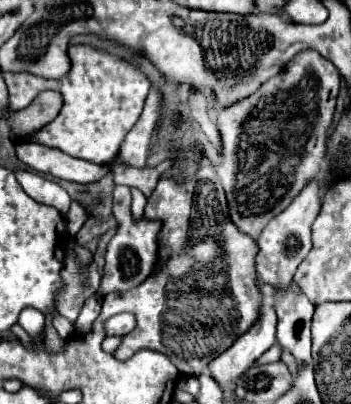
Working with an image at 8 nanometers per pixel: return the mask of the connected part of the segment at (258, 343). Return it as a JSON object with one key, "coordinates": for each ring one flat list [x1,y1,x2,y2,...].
{"coordinates":[[261,303,261,313,255,325,251,325,225,353,211,361,209,371,213,379,221,387,235,381,245,369,253,365,255,359,259,359,269,347,275,345,275,327,277,315,273,305]]}

